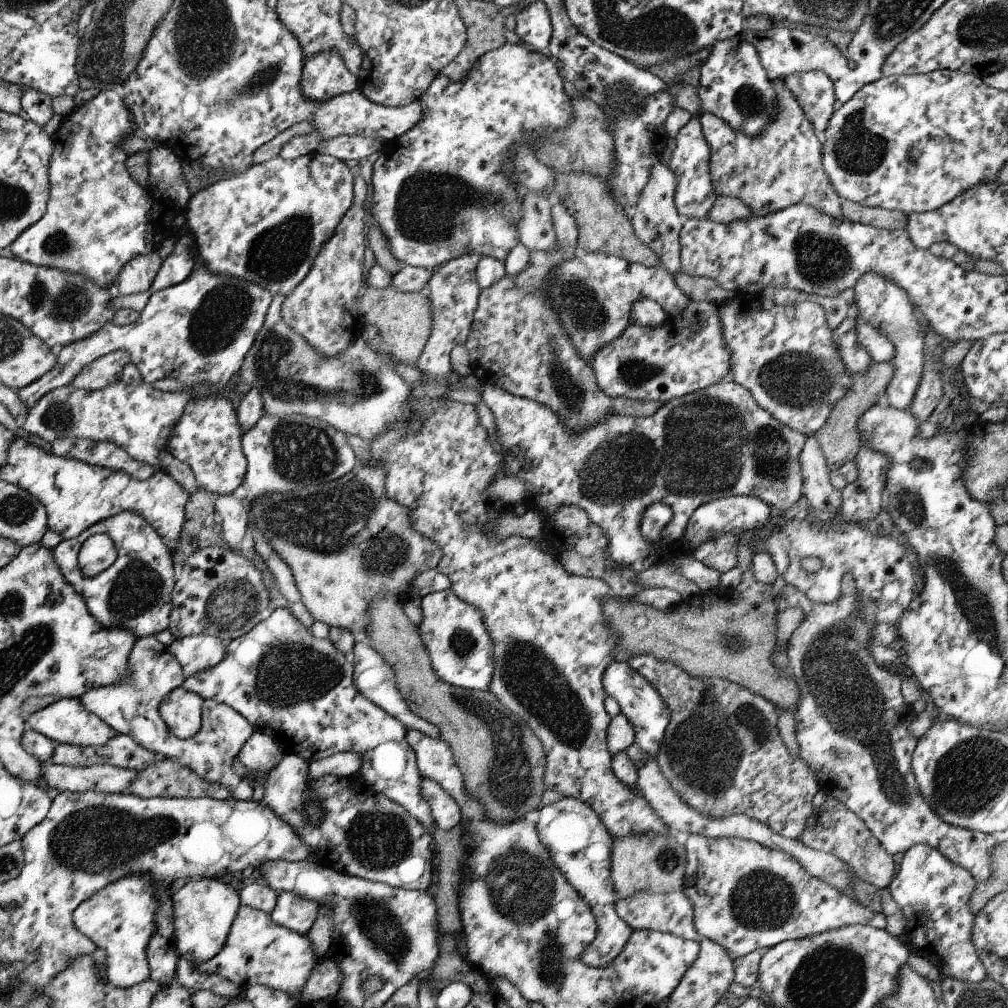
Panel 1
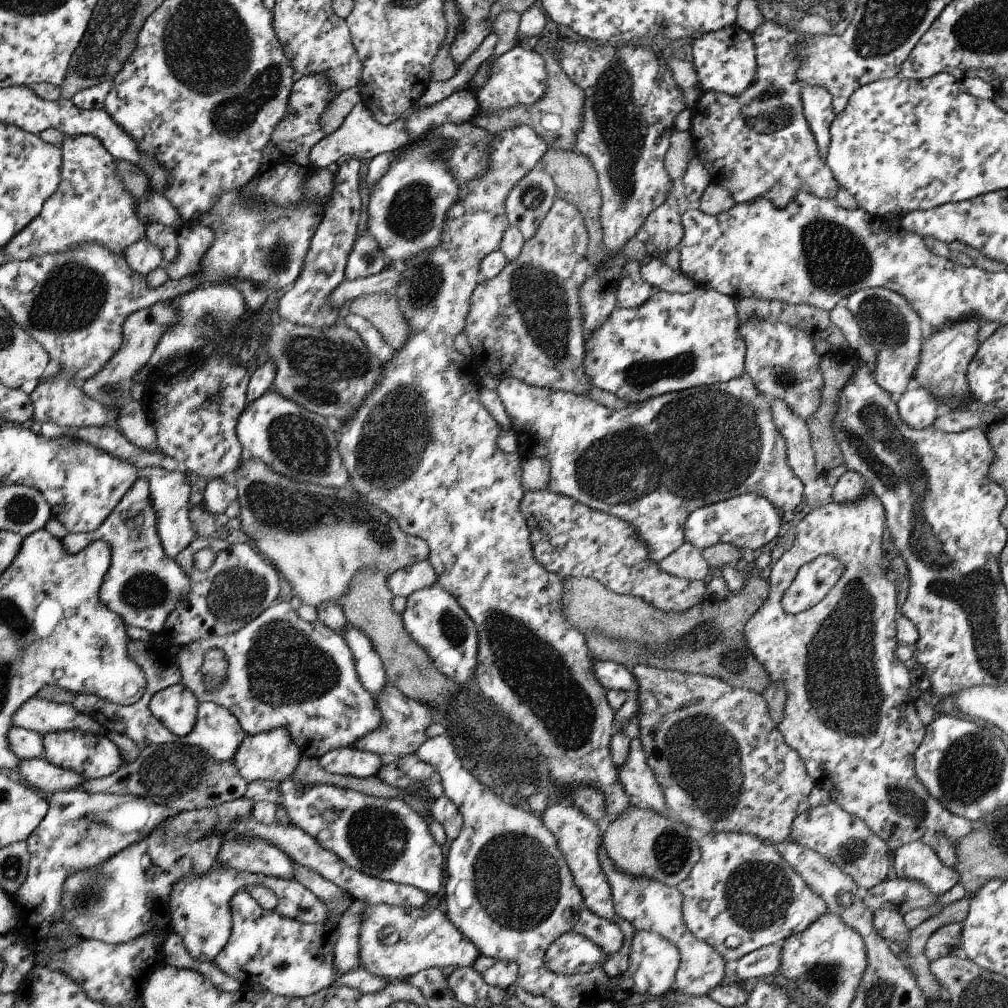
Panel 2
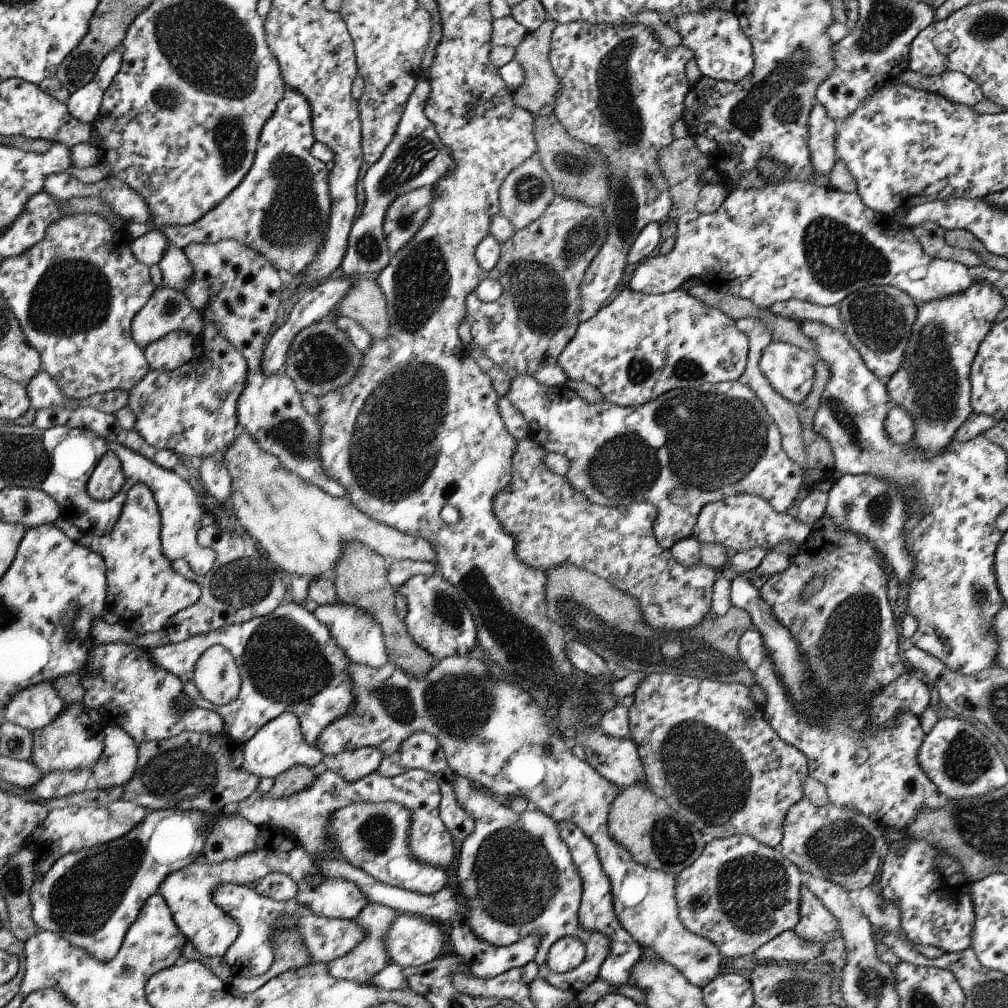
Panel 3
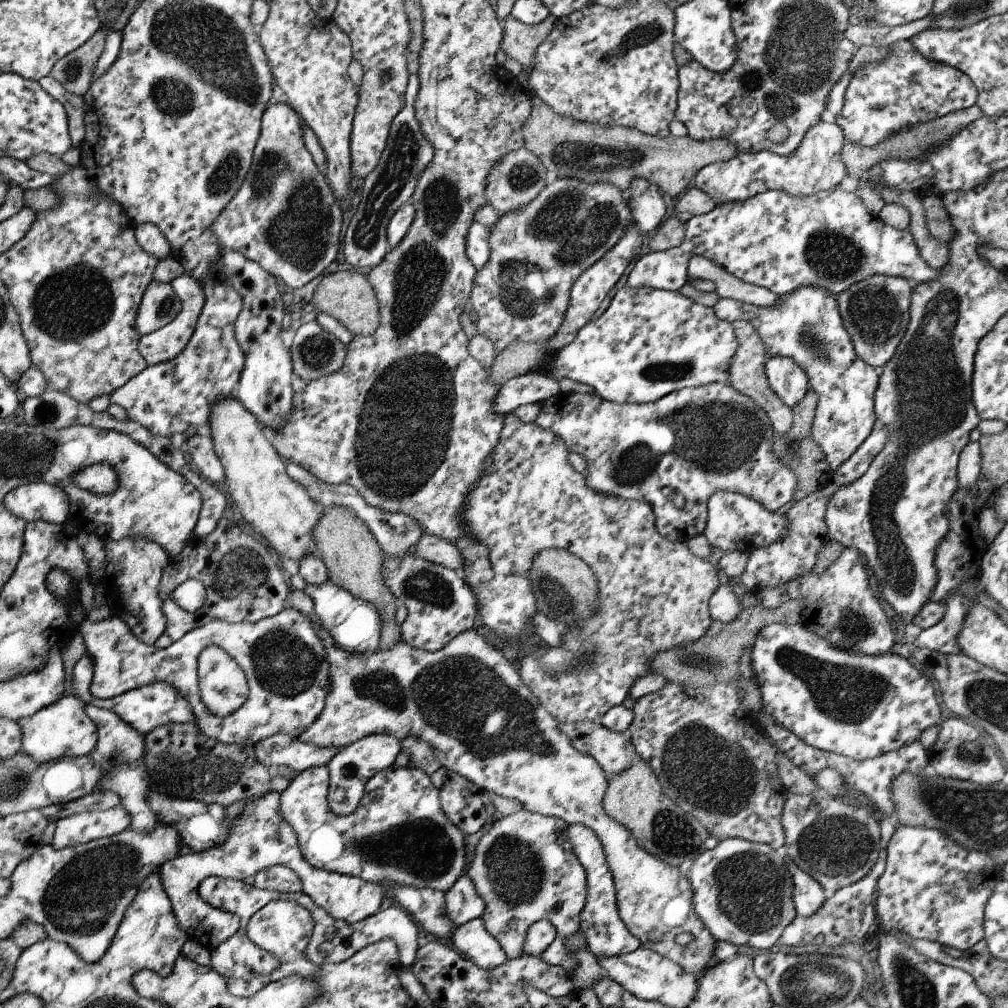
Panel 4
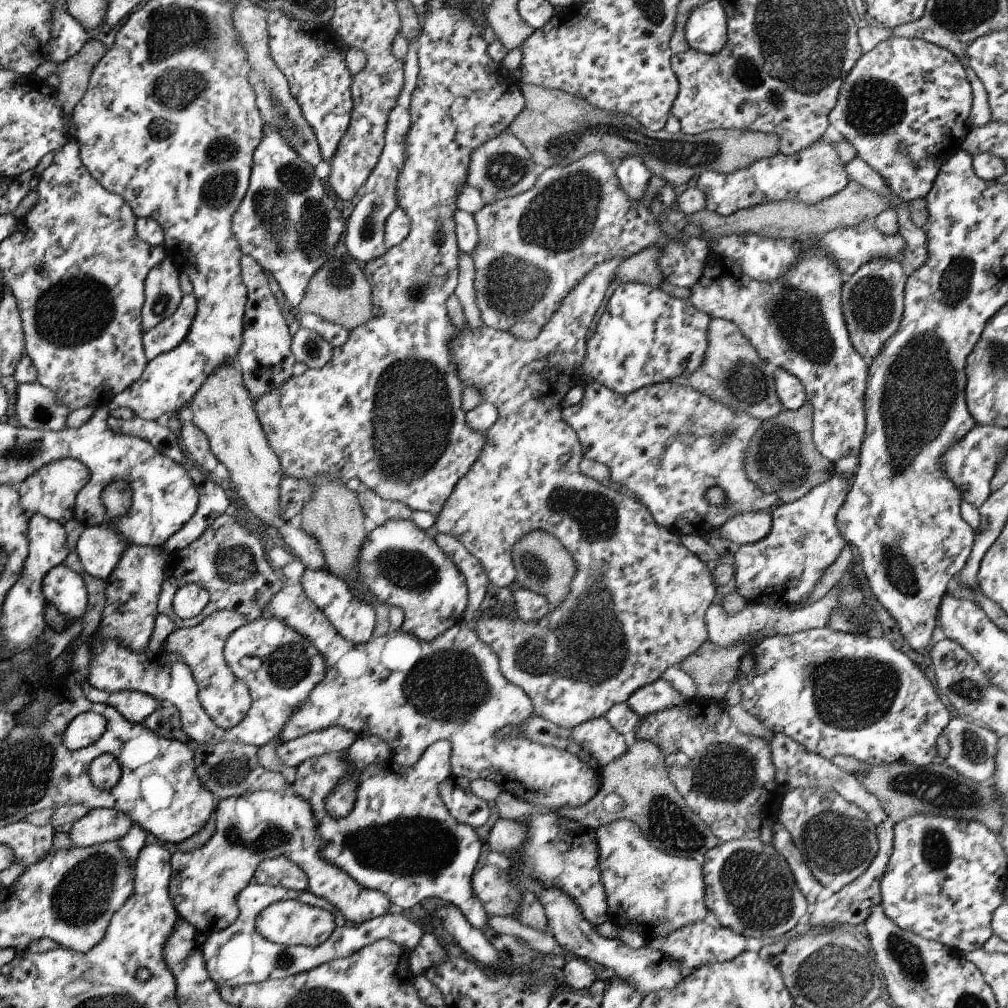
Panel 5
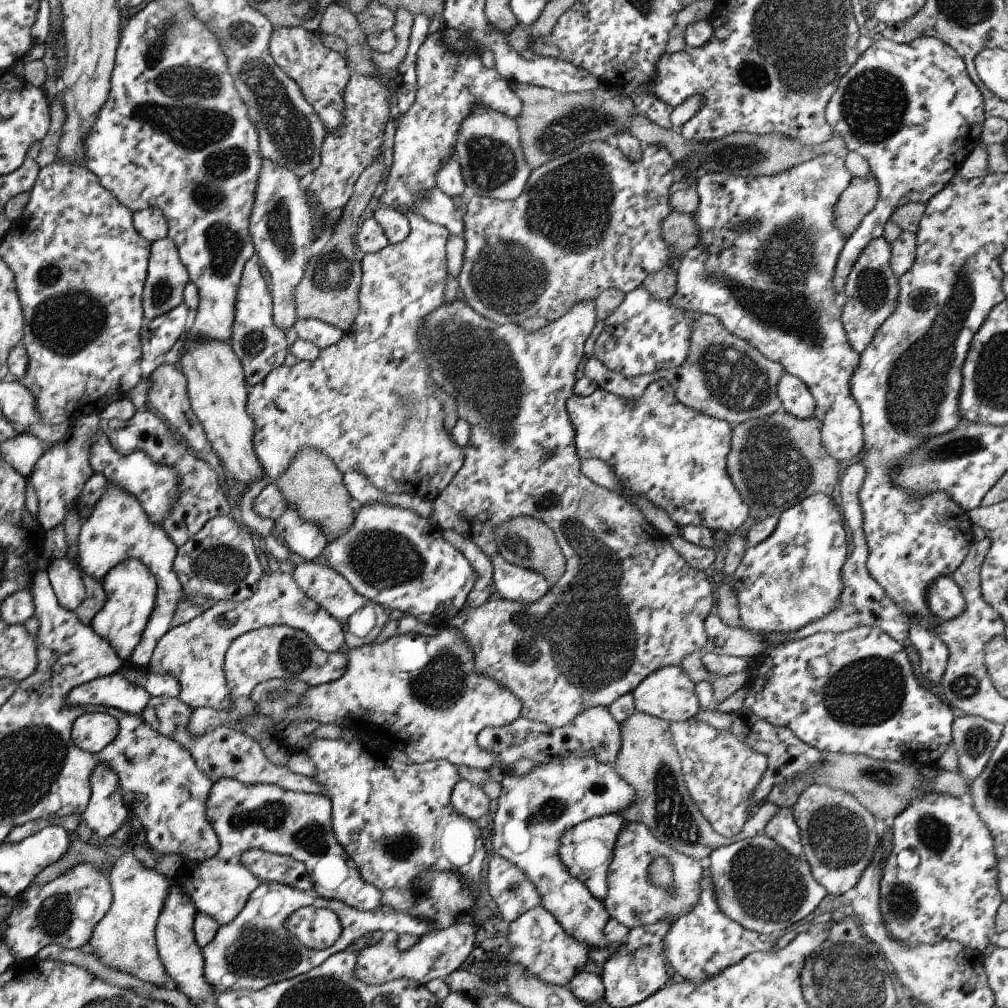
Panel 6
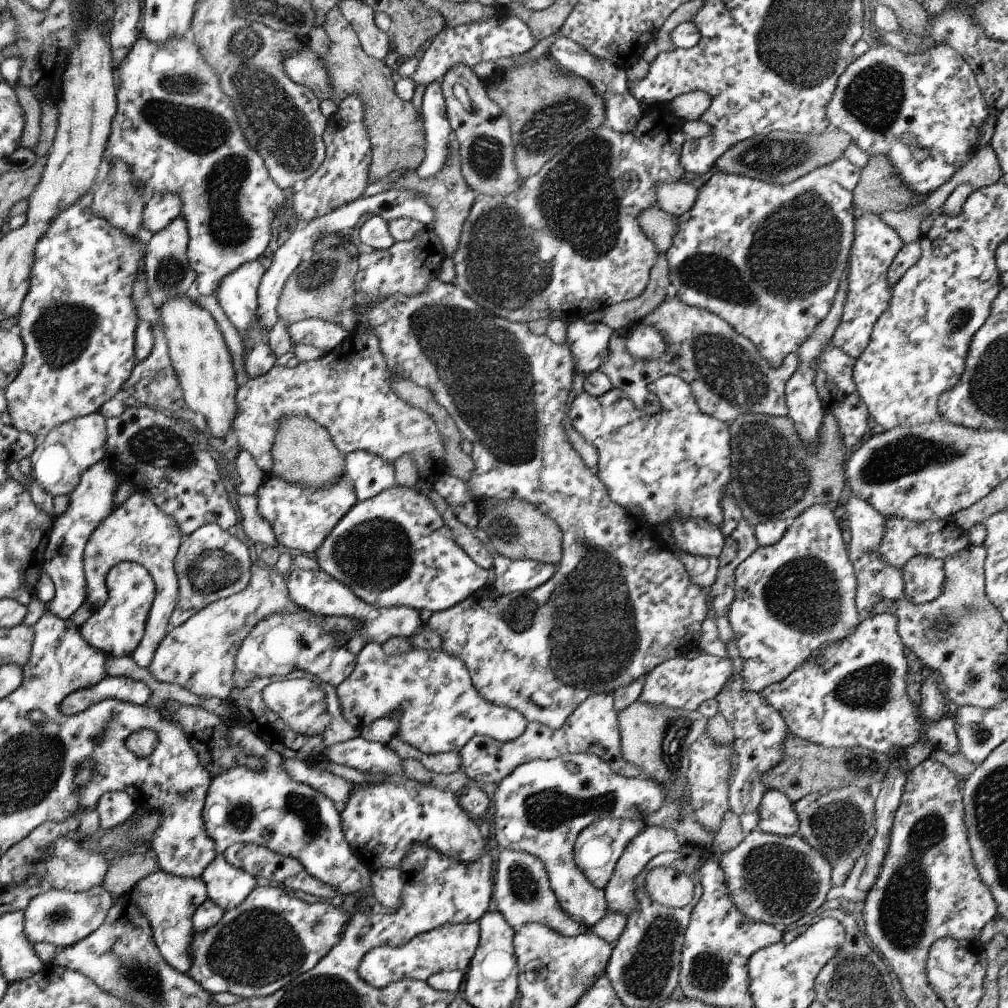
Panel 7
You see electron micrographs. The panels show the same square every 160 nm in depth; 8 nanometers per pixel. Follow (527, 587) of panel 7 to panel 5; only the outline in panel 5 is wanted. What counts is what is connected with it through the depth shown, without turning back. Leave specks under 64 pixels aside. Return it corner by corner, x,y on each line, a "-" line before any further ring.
517,580
512,581
509,589
514,596
516,610
520,619
537,621
549,611
549,602
545,596
523,587

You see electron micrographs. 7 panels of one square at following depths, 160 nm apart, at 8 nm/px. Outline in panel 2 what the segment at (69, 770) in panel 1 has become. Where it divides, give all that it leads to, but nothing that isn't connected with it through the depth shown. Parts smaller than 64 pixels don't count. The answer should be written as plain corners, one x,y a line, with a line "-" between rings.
44,757
21,760
18,768
14,771
18,774
20,780
24,780
34,788
53,794
58,791
79,788
86,780
77,772
57,767

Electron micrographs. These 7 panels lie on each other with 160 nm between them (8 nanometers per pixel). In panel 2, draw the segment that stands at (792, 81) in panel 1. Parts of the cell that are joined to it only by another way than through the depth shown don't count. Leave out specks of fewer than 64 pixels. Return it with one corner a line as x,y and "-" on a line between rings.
802,84
803,113
813,132
819,155
826,160
831,141
830,127
836,118
833,98
822,87

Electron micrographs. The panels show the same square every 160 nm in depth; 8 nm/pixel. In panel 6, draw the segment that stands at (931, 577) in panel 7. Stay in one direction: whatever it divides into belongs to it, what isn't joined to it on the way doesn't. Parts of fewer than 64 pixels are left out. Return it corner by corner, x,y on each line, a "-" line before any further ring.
938,576
926,592
926,604
934,616
942,622
954,620
966,608
966,600
951,576

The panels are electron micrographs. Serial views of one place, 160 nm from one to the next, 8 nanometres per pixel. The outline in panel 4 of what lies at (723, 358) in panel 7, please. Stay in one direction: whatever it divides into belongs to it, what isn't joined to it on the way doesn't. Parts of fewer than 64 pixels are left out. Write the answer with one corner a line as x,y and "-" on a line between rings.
734,321
732,323
734,334
736,335
738,346
736,354
732,357
728,367
729,380
728,384
732,385
740,394
750,397
766,414
769,416
771,425
775,432
780,436
791,429
793,423
792,409
780,400
776,393
771,389
768,382
765,368
768,357
756,329
746,321

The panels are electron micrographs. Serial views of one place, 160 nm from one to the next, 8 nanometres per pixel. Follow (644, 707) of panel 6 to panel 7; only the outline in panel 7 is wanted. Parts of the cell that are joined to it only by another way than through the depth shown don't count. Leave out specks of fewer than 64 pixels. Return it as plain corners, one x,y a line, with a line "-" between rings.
702,653
694,660
686,656
666,660
644,677
640,700
652,706
668,706
676,710
697,710
702,702
715,699
723,690
725,683
732,675
733,668
729,657
718,657
708,653

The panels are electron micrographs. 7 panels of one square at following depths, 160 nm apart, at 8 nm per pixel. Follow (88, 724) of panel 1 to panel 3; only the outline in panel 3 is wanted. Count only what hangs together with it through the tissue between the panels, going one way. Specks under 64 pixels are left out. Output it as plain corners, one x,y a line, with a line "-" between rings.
53,680
23,688
3,708
3,720
34,730
50,724
64,709

